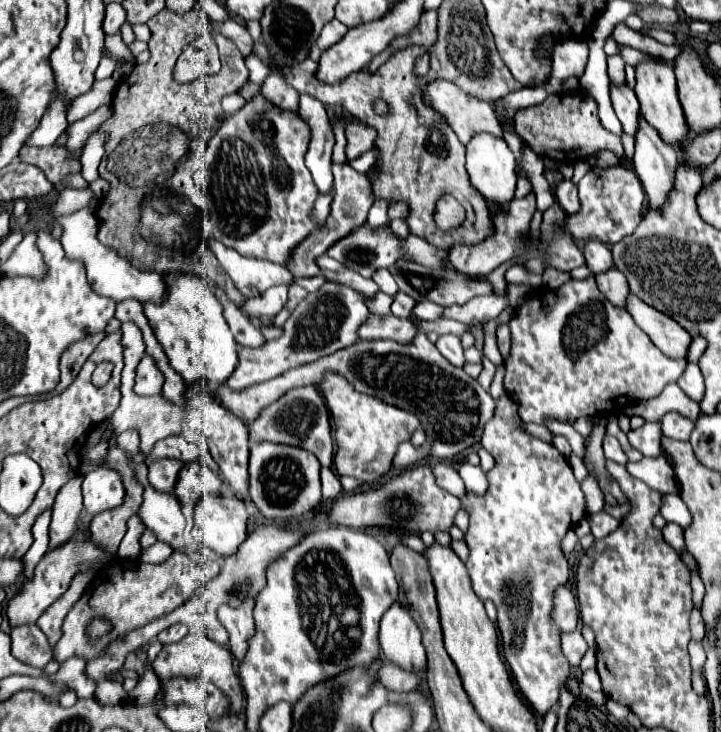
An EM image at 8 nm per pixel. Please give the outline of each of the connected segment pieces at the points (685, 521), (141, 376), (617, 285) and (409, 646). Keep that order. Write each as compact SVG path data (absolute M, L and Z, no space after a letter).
M665 494L663 496L663 506L661 506L661 516L667 522L675 522L681 528L687 528L691 524L691 512L685 506L685 502L679 498L679 494Z
M143 354L139 366L137 366L137 376L135 376L135 394L139 396L153 396L161 394L163 388L163 374L157 368L155 360L149 354Z
M611 268L611 270L603 272L603 274L597 274L595 278L597 278L597 286L605 294L605 298L609 302L613 302L615 306L625 308L627 298L631 294L631 290L627 286L627 278L617 268Z
M399 600L393 602L381 618L379 644L385 658L403 670L421 672L427 666L421 630L413 622L407 606L403 606Z

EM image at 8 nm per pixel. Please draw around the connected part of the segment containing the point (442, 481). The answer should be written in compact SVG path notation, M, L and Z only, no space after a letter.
M437 462L437 464L435 464L435 468L433 468L433 472L435 472L435 478L437 478L437 484L439 484L443 490L447 490L447 492L455 494L457 498L465 496L463 480L459 478L457 470L455 470L451 464Z

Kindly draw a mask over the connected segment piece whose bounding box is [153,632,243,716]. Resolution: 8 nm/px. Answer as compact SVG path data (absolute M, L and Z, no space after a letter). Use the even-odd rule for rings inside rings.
M191 632L181 642L163 646L161 654L153 662L153 668L155 668L155 672L159 674L159 678L163 682L167 682L171 678L177 678L177 676L185 676L185 678L195 678L195 676L197 678L207 678L211 684L215 684L219 690L223 690L223 694L229 698L229 702L231 702L229 716L239 714L241 708L243 708L243 686L241 686L239 676L233 670L233 656L231 656L231 652L227 650L227 646L221 646L221 644L209 640L203 634Z

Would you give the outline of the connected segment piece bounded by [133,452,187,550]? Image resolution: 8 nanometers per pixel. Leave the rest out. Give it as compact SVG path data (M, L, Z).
M138 452L133 458L136 477L144 486L143 504L139 514L149 530L155 532L159 542L169 544L173 550L187 550L183 540L185 530L185 516L181 512L181 504L173 494L161 494L151 490L147 480L148 468L144 464L147 455Z

